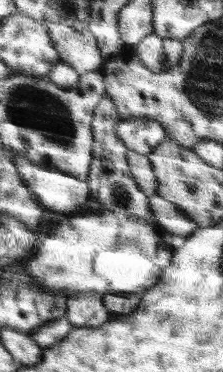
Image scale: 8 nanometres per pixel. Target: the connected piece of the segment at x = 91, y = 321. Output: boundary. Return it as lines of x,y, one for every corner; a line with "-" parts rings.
75,294
68,298
68,312
64,314
64,317
70,323
73,322
73,326
87,326
87,328
101,326
103,322
109,320
108,308
104,300
101,300
101,294

